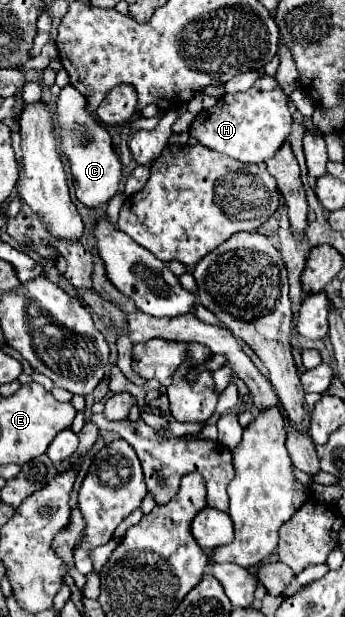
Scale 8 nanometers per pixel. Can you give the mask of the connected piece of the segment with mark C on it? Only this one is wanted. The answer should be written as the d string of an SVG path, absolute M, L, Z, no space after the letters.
M66 85L58 95L56 121L62 131L62 151L68 157L74 175L76 199L86 207L98 207L102 203L108 203L118 191L122 165L112 149L112 139L108 131L94 117L88 115L86 99L72 85Z

